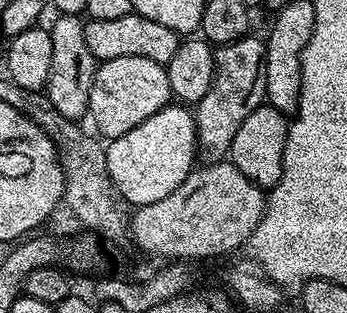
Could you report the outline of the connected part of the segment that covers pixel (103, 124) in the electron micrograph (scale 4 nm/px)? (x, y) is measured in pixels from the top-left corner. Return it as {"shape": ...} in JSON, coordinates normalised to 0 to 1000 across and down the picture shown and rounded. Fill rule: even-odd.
{"shape":[[[329,185],[280,214],[259,275],[251,367],[265,371],[265,396],[291,438],[326,447],[363,428],[363,415],[386,415],[386,403],[421,390],[432,364],[455,364],[481,345],[496,316],[476,208],[432,198],[432,185]]]}

